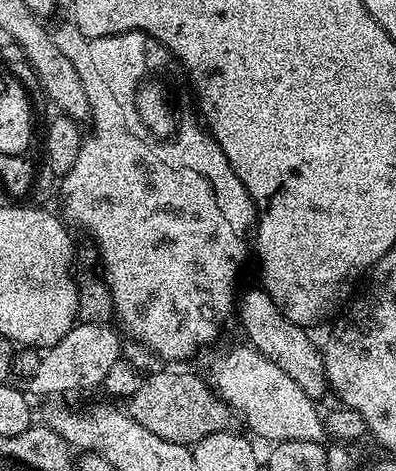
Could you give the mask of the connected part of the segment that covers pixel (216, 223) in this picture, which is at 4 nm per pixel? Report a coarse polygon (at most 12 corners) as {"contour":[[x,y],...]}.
{"contour":[[143,33],[50,35],[91,134],[62,220],[114,320],[167,361],[214,343],[249,251],[211,189],[147,153]]}

